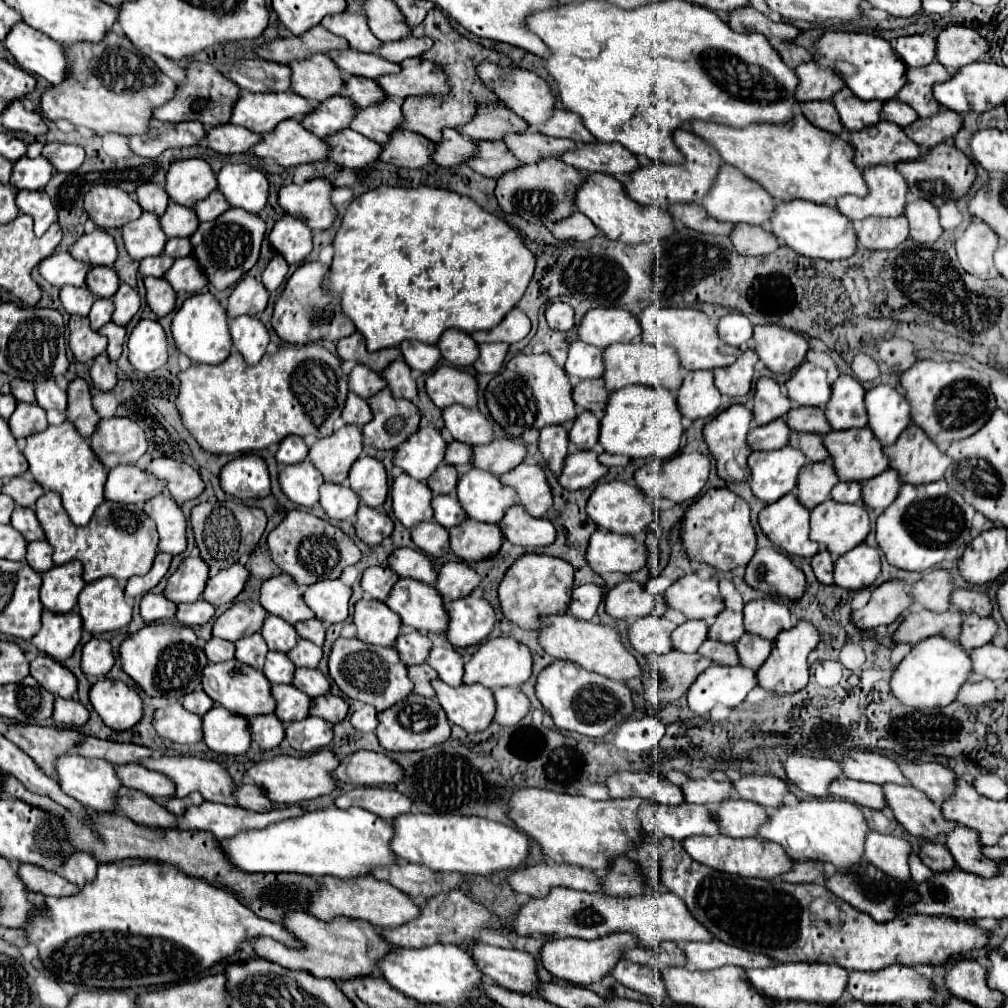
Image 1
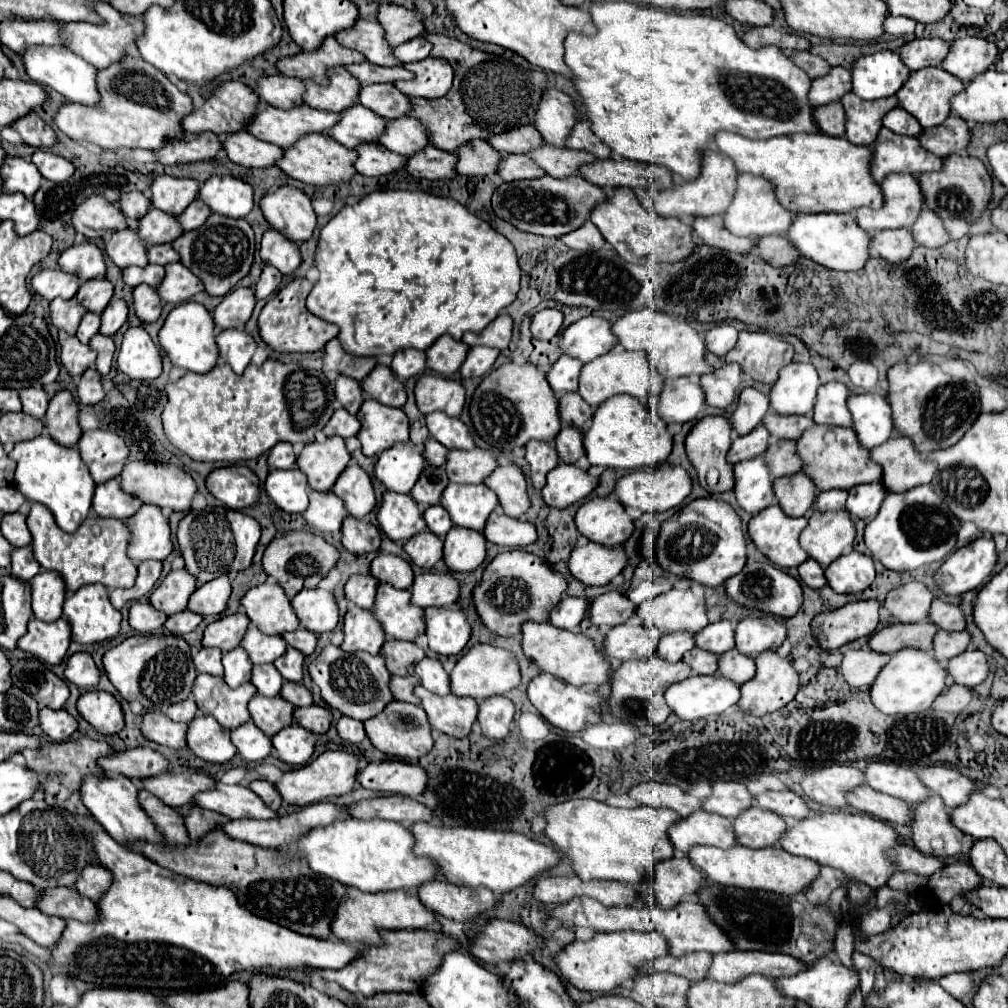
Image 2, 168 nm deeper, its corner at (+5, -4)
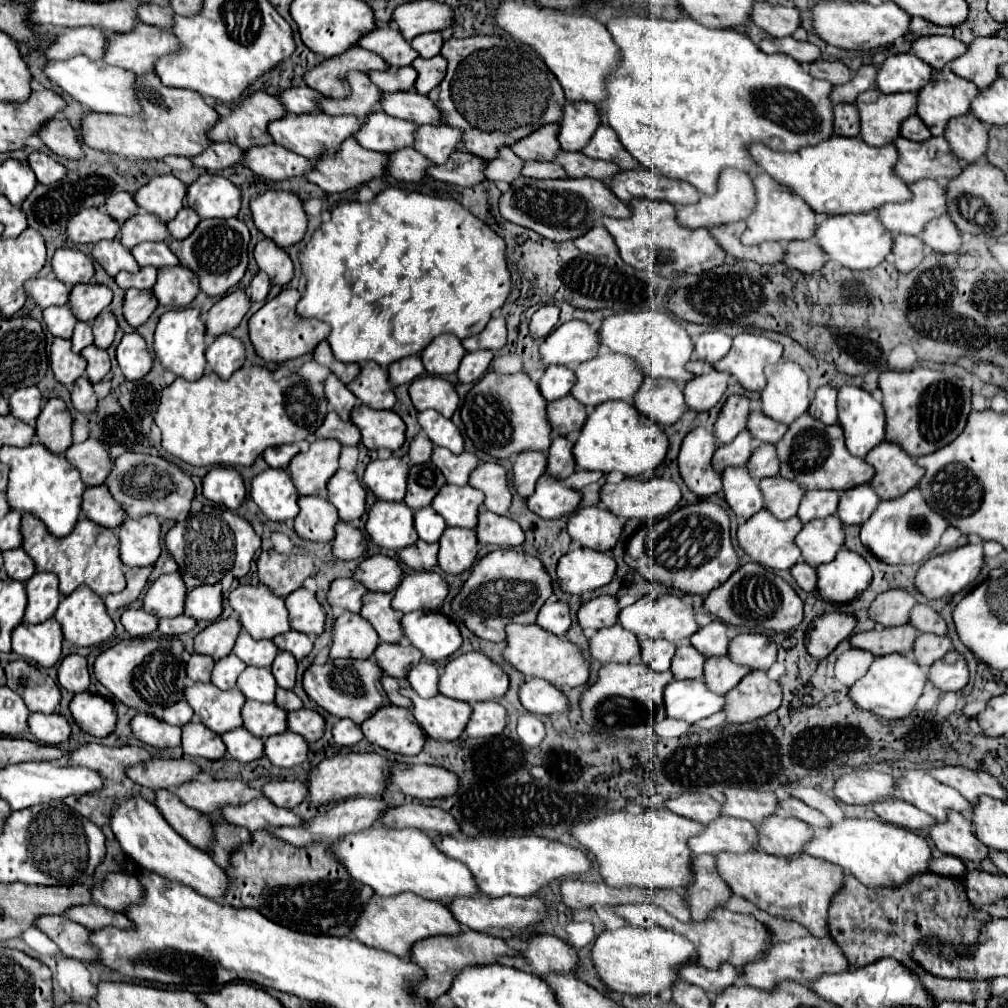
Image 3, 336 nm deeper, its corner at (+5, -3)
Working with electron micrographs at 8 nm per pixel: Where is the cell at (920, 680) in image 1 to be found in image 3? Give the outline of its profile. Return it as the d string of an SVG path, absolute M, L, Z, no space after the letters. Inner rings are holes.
M899 653L883 655L877 657L867 669L867 673L855 685L849 687L849 699L855 705L859 705L859 709L871 711L883 719L901 719L915 709L915 703L921 697L925 683L927 683L927 671L915 665L911 657Z

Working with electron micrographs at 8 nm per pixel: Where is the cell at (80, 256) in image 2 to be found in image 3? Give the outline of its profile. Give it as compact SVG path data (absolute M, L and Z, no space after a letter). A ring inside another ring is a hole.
M57 249L51 265L53 265L55 279L67 285L89 283L95 273L93 261L77 249Z

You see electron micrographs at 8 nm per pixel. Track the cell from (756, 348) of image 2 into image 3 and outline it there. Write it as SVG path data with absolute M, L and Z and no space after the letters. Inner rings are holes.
M741 333L733 339L731 351L723 361L715 363L717 371L731 373L737 377L739 385L747 391L761 391L765 387L763 369L769 363L779 363L783 355L783 345L767 339L765 335Z

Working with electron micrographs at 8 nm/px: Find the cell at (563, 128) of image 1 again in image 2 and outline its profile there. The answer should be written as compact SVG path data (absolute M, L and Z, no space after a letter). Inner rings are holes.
M579 120L571 134L565 140L567 148L575 148L575 150L587 150L591 152L595 158L609 158L611 150L591 132L591 126L587 120Z

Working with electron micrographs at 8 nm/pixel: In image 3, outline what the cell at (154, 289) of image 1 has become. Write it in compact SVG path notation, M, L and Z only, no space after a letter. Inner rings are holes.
M127 289L125 299L123 299L123 317L133 329L137 329L149 319L155 307L157 307L157 299L153 297L151 291Z

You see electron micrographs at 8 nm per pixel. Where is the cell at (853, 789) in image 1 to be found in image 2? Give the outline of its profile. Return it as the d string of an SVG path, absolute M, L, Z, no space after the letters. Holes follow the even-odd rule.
M867 784L857 786L855 790L847 792L847 802L859 812L867 812L883 822L897 822L897 824L911 822L911 808L907 802L897 800L883 792L875 792Z

